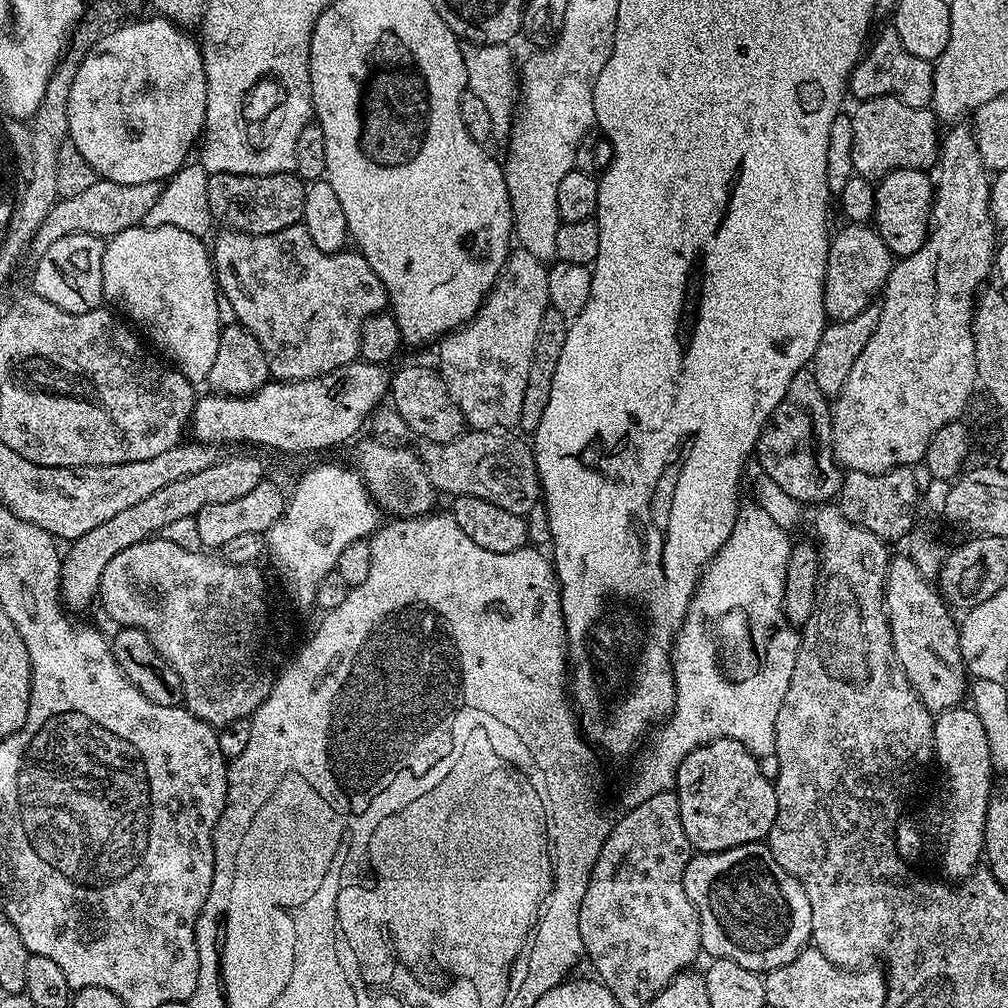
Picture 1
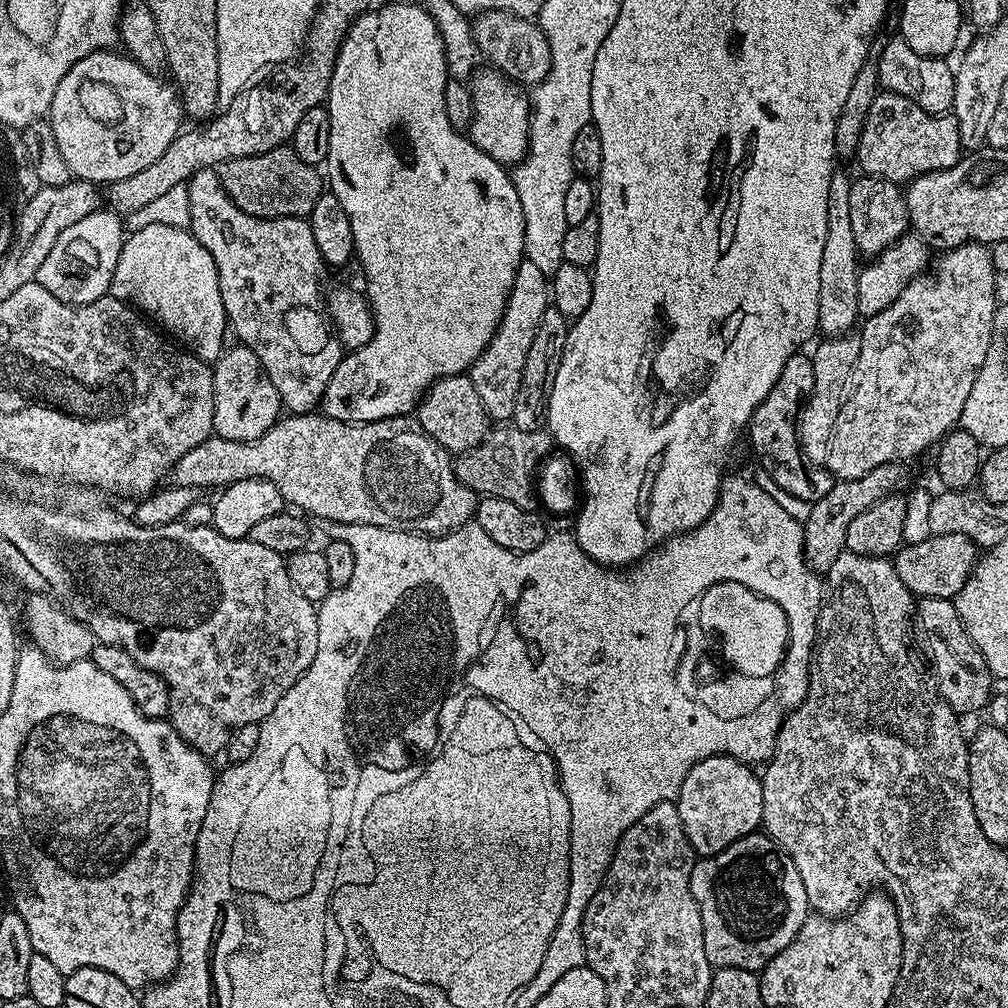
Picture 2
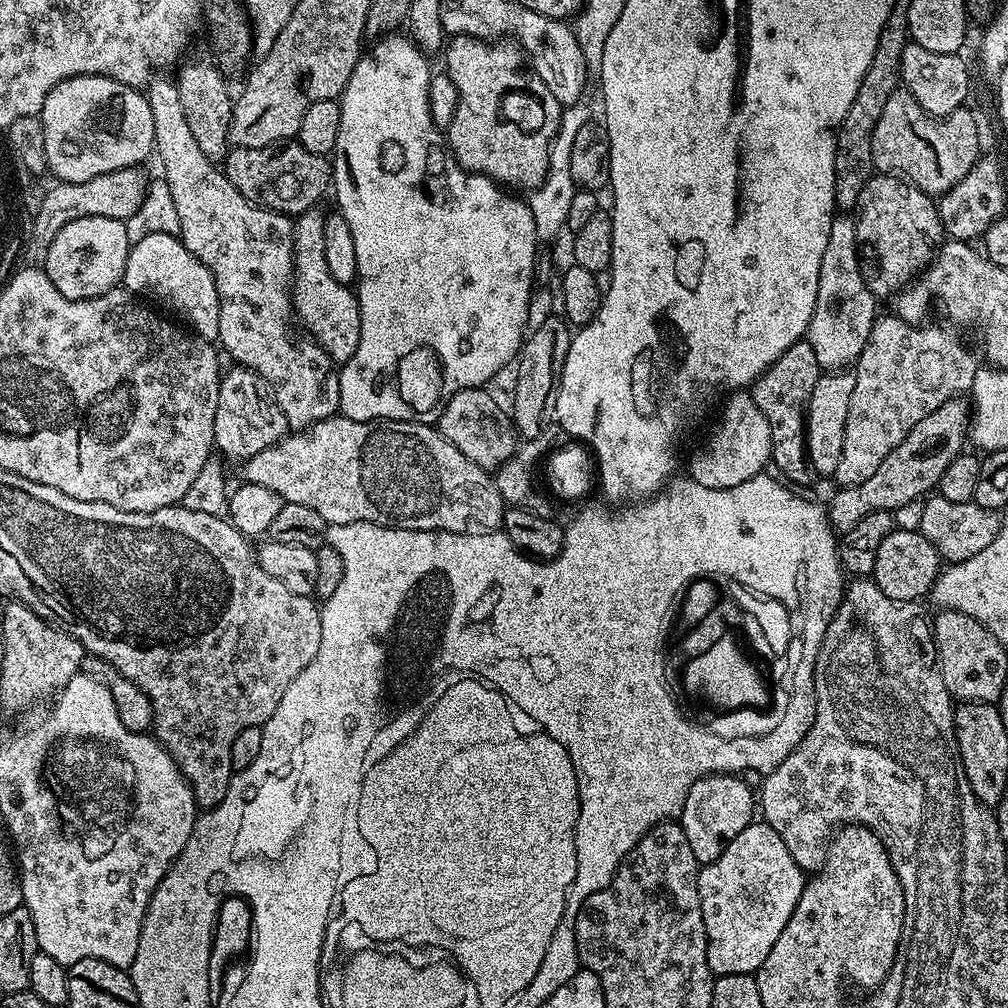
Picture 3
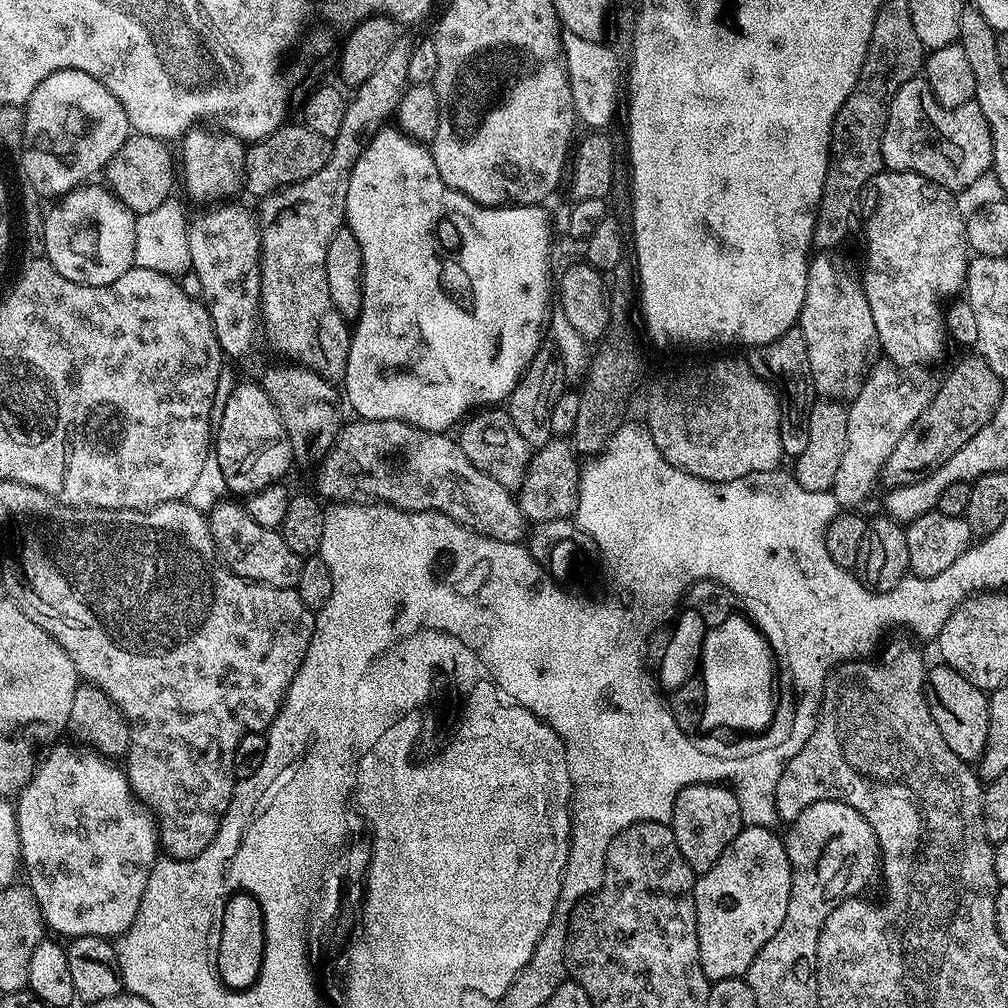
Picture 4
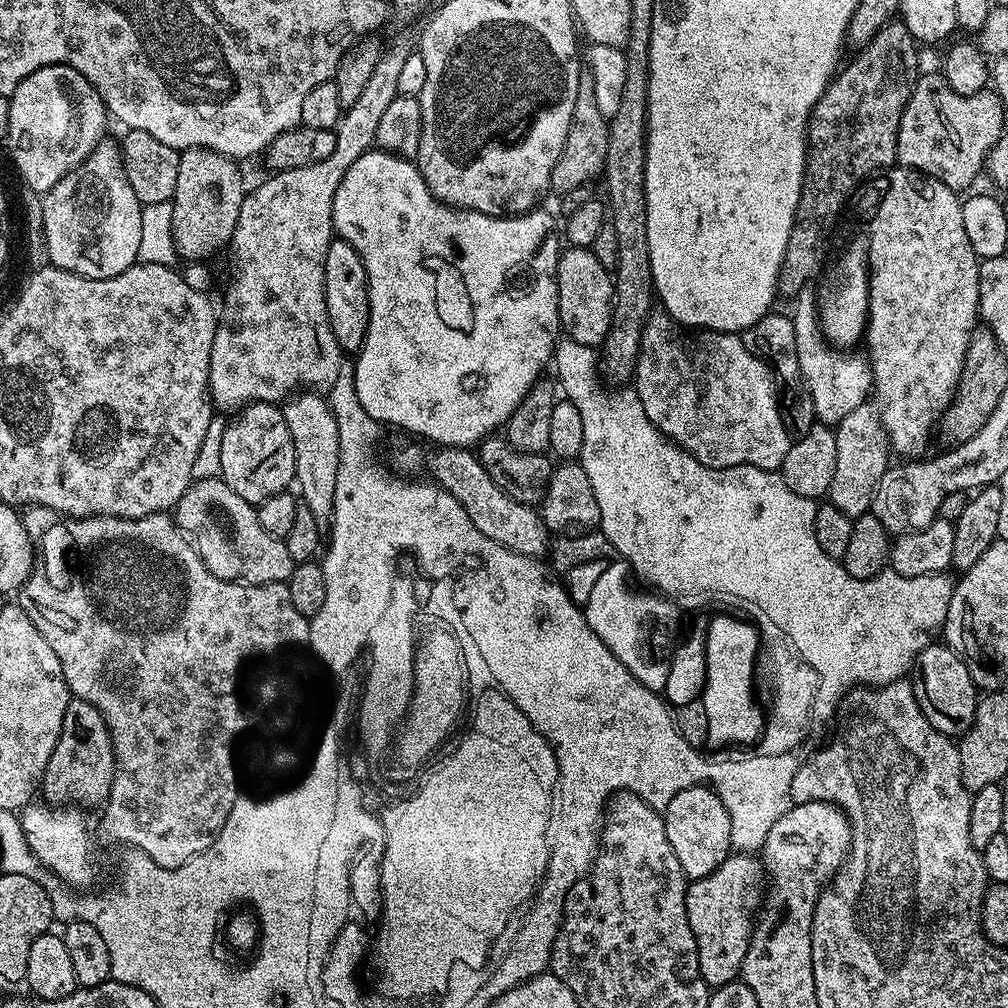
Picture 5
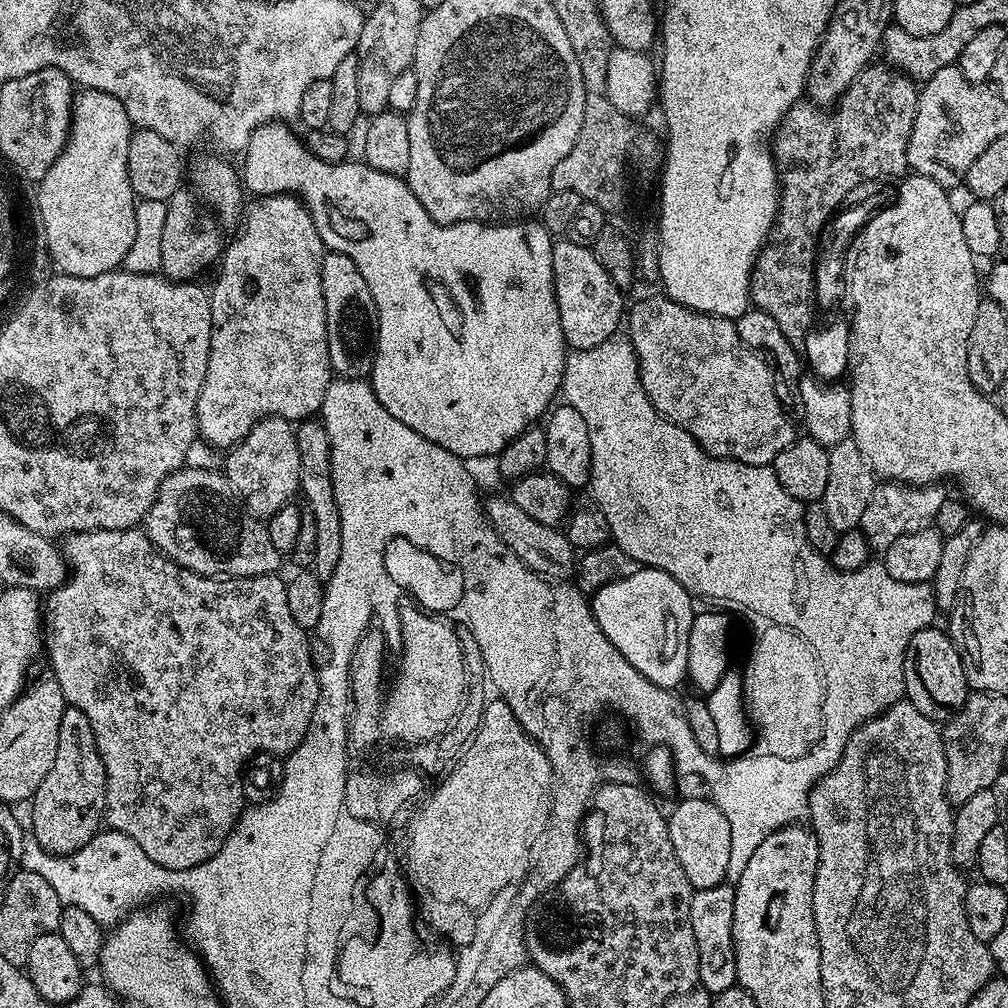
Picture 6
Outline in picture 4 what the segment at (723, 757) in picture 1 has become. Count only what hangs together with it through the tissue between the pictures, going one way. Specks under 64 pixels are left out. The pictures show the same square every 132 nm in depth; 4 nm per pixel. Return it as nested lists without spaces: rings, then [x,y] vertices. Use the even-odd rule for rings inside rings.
[[[723,783],[691,784],[676,793],[670,826],[674,830],[678,850],[682,850],[682,858],[686,858],[688,865],[697,874],[710,870],[714,862],[722,858],[726,846],[734,842],[745,824],[746,812],[740,803],[739,795]]]

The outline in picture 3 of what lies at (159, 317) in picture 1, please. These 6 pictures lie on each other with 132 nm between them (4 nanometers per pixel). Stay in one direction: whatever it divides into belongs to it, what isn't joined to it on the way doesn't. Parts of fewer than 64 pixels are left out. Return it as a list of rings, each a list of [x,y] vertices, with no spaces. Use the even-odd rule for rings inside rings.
[[[146,234],[146,238],[135,241],[128,250],[122,284],[127,291],[135,294],[137,297],[149,298],[148,296],[153,296],[154,299],[161,300],[164,304],[172,304],[173,310],[181,316],[179,319],[185,325],[192,324],[188,325],[191,331],[203,340],[215,341],[217,339],[220,303],[218,302],[216,283],[210,274],[210,270],[202,261],[194,258],[194,254],[190,254],[190,250],[186,250],[186,246],[182,243],[179,236]]]

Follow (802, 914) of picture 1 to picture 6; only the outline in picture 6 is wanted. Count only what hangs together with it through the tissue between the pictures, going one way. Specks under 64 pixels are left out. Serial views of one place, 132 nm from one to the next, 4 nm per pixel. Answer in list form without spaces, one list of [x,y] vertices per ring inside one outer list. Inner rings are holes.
[[[725,882],[709,888],[698,888],[693,891],[690,902],[690,918],[694,930],[694,942],[698,946],[698,974],[702,978],[702,986],[709,994],[715,994],[722,990],[730,990],[737,983],[736,955],[734,954],[734,938],[732,927],[734,926],[734,894],[735,887]]]

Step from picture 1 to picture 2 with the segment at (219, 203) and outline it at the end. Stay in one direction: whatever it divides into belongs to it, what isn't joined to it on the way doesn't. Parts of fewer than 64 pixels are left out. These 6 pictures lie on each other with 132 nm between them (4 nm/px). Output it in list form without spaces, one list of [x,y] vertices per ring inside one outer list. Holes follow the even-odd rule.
[[[291,146],[271,148],[257,156],[234,158],[218,165],[220,184],[234,206],[246,210],[246,214],[267,220],[287,216],[307,218],[310,210],[314,210],[314,202],[318,202],[320,193],[326,188],[321,173],[319,176],[316,172],[319,172],[317,165],[302,162]]]

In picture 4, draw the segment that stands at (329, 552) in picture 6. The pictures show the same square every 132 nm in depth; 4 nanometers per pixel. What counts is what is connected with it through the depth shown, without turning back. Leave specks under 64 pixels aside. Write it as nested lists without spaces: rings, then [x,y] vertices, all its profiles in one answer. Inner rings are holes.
[[[295,362],[283,363],[284,364],[270,365],[269,368],[258,377],[258,383],[260,387],[266,390],[270,402],[274,402],[274,406],[280,415],[280,421],[286,426],[286,434],[290,438],[293,457],[295,457],[299,463],[301,460],[304,464],[310,463],[311,460],[313,460],[313,462],[319,462],[323,460],[324,455],[334,446],[334,442],[338,438],[342,427],[342,419],[340,420],[340,404],[342,408],[341,393],[333,381],[322,378],[314,370],[305,368],[304,365]]]

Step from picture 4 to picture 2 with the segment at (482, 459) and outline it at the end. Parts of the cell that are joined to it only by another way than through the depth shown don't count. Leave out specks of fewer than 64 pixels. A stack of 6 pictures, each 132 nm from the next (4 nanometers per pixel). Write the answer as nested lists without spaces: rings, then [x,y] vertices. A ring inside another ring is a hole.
[[[468,374],[447,376],[430,385],[414,409],[414,419],[420,429],[449,454],[468,452],[481,444],[490,431],[488,411],[482,406],[482,398],[478,398],[478,390],[474,390],[474,382]]]

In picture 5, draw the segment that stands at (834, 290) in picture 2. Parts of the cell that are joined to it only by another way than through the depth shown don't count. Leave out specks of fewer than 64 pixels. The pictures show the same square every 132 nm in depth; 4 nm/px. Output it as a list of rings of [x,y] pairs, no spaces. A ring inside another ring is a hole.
[[[806,286],[796,293],[794,303],[796,309],[791,309],[790,315],[794,322],[794,346],[798,346],[801,381],[814,402],[817,421],[829,426],[838,425],[846,414],[869,403],[874,392],[872,365],[867,355],[859,356],[856,350],[841,350],[830,343],[820,323],[816,294],[811,287]]]

